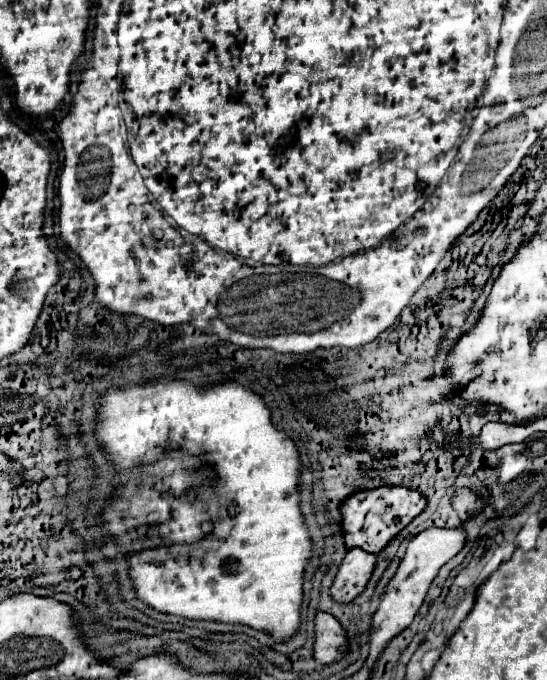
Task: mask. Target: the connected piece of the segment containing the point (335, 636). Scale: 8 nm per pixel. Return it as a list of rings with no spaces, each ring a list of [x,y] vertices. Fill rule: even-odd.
[[[316,614],[316,642],[314,642],[314,658],[320,664],[334,664],[342,660],[348,652],[348,634],[342,624],[326,614]]]

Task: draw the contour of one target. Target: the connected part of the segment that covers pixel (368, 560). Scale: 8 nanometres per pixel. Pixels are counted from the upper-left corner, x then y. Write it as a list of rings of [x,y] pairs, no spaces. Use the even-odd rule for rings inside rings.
[[[362,548],[348,550],[334,580],[332,598],[338,602],[352,602],[356,596],[360,596],[376,568],[376,560],[376,554],[364,552]]]

